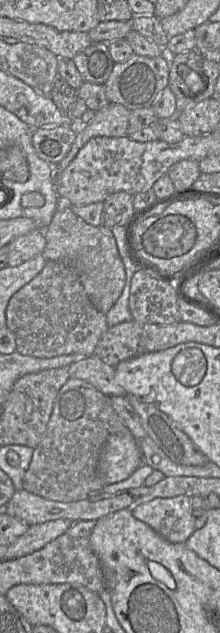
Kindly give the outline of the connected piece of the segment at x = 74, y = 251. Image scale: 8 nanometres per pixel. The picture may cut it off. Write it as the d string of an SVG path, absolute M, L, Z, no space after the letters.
M59 197L51 222L44 229L45 248L40 254L48 261L71 265L78 273L85 292L94 307L106 315L121 296L126 284L126 271L111 228L93 226L73 212L73 206Z

